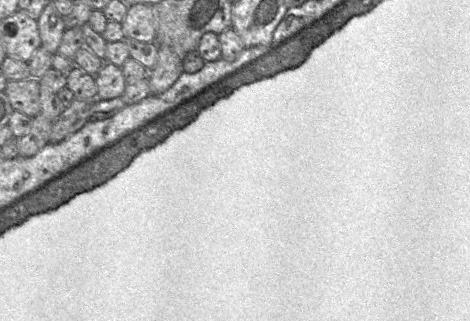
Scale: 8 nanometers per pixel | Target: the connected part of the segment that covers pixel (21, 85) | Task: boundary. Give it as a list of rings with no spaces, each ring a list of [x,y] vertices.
[[[34,78],[9,80],[4,92],[13,110],[32,118],[41,113],[39,80]]]

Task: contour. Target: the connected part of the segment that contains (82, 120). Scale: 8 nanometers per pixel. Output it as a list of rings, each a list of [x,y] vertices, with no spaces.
[[[74,98],[60,116],[53,122],[49,143],[58,143],[66,139],[90,120],[90,110],[93,101],[83,101]]]

